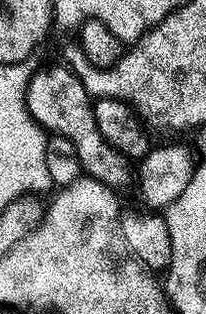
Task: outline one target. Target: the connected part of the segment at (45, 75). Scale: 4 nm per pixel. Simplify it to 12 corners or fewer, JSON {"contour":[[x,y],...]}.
{"contour":[[41,66],[26,106],[75,145],[84,175],[114,190],[130,161],[99,134],[93,100],[68,66]]}

